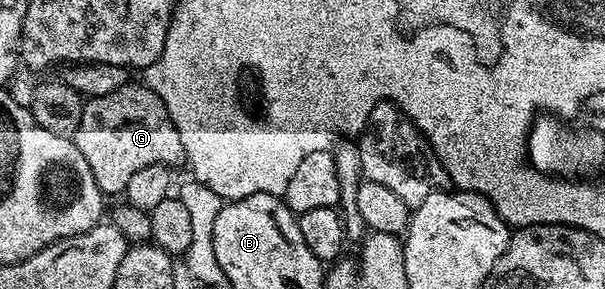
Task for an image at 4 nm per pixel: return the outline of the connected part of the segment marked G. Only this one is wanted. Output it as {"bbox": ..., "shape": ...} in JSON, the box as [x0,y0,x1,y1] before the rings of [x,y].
{"bbox":[74,83,185,195],"shape":[[[129,83],[118,91],[110,91],[110,95],[87,98],[74,140],[78,151],[86,155],[86,163],[90,163],[90,171],[94,171],[94,179],[105,195],[123,194],[130,175],[142,171],[142,167],[176,167],[185,160],[182,139],[166,111],[164,99],[143,83]]]}

